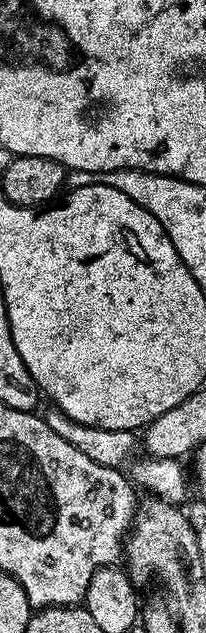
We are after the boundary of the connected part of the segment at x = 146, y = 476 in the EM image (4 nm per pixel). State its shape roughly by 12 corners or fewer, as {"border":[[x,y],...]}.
{"border":[[60,408],[49,430],[136,489],[182,505],[180,461],[135,456],[135,432],[85,426]]}

